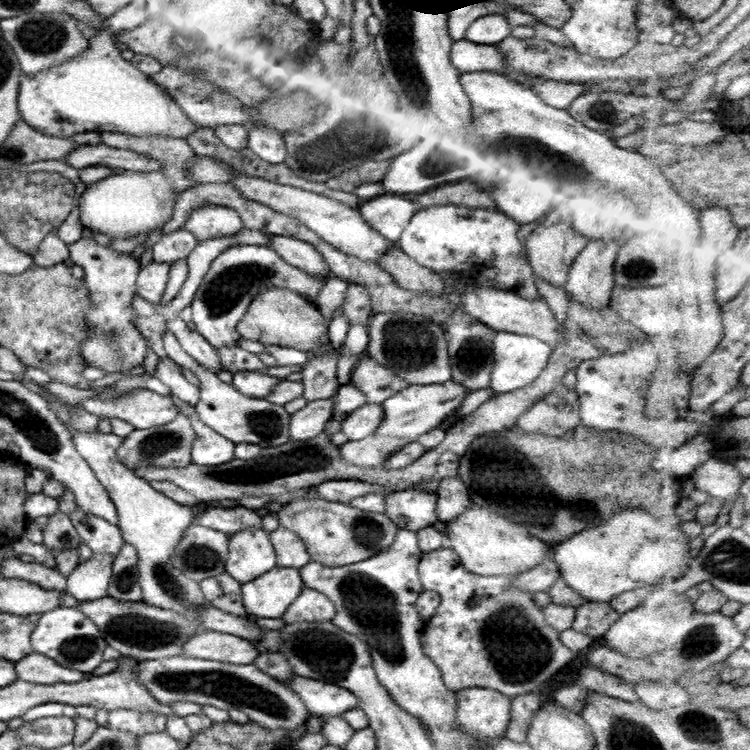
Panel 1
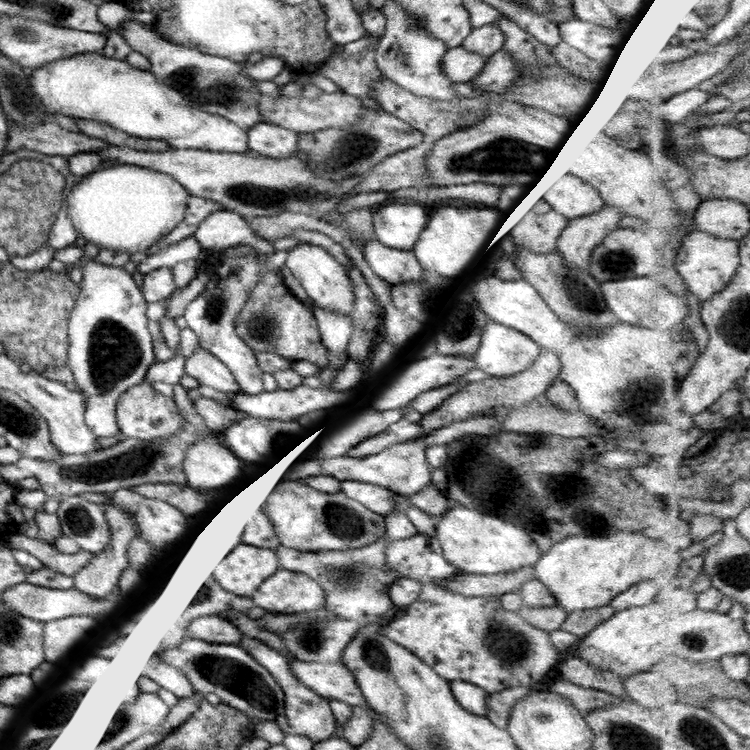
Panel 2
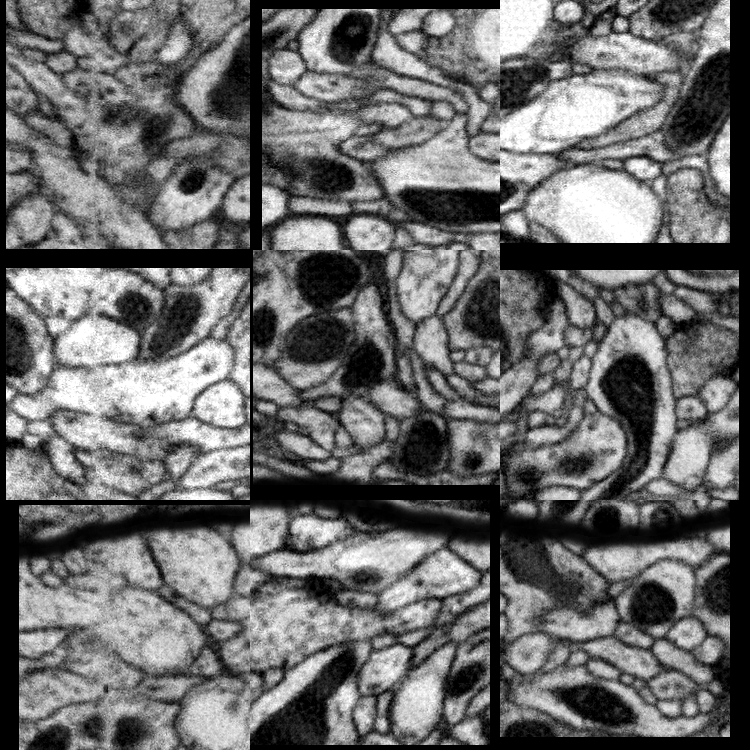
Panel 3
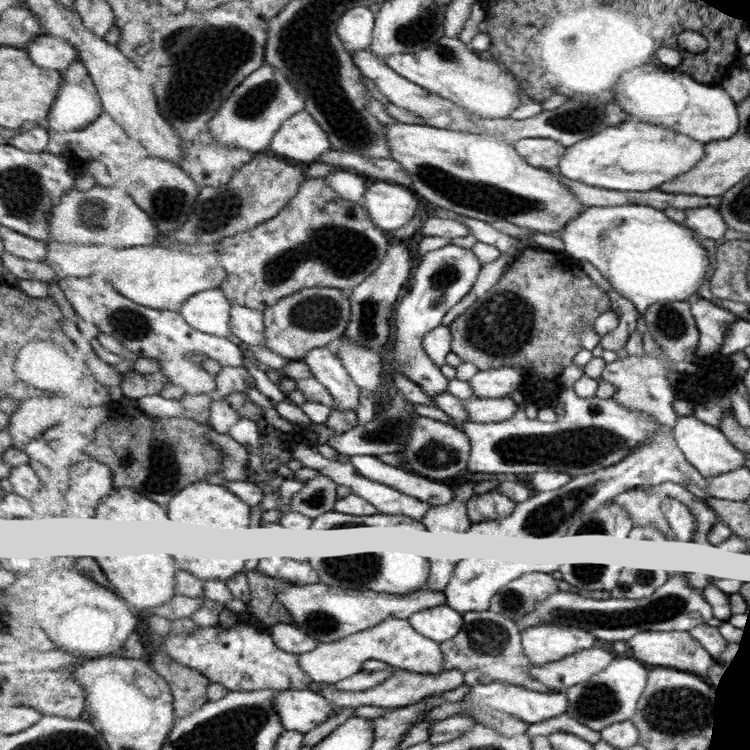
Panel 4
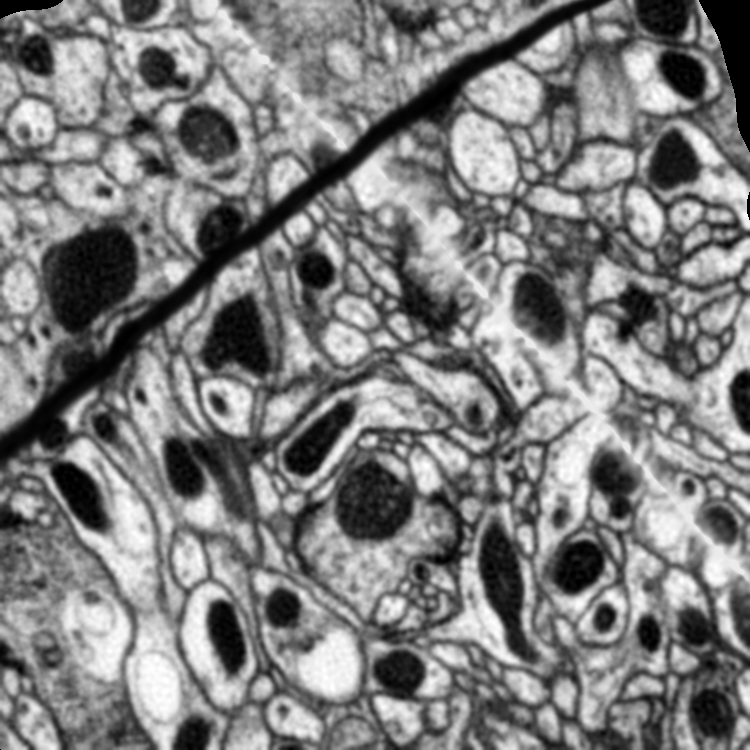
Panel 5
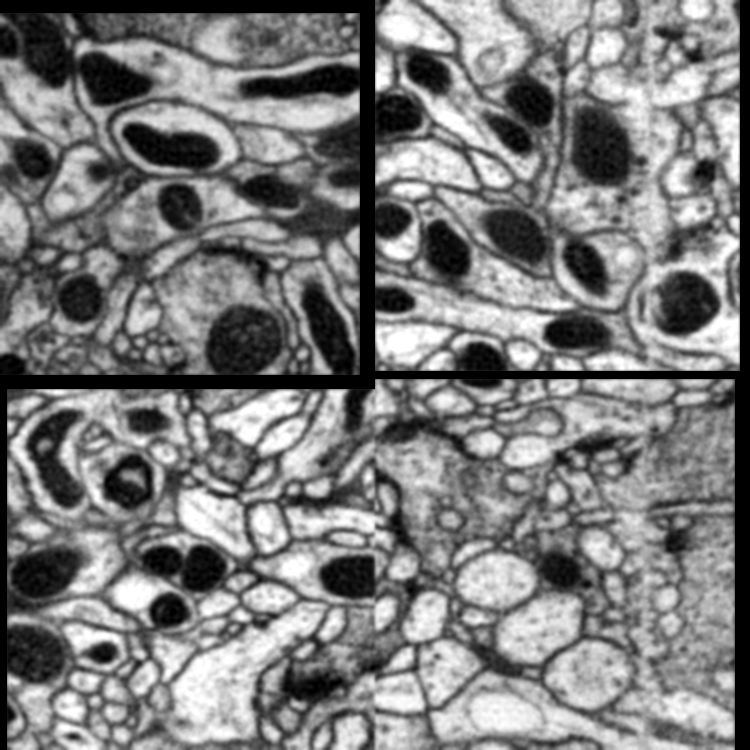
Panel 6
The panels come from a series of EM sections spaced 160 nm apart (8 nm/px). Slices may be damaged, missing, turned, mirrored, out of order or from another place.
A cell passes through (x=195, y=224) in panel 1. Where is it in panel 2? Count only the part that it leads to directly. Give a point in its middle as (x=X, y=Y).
(x=223, y=230)

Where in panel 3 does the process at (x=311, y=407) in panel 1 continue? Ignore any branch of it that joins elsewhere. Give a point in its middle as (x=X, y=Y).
(x=388, y=397)

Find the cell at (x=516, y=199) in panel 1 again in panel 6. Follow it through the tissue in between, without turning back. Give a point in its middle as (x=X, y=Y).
(x=491, y=174)

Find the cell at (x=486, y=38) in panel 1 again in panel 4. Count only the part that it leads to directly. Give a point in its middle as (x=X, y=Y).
(x=355, y=29)

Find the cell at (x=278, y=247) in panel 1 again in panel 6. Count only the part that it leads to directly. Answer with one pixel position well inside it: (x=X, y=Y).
(x=348, y=411)

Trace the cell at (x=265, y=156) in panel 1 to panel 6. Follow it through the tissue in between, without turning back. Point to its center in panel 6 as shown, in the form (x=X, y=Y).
(x=268, y=146)

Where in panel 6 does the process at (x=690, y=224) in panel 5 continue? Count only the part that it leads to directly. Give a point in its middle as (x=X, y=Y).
(x=396, y=743)

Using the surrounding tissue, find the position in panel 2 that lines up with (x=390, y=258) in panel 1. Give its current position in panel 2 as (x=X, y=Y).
(x=396, y=266)

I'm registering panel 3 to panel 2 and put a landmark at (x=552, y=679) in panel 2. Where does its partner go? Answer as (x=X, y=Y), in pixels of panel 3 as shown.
(x=216, y=669)

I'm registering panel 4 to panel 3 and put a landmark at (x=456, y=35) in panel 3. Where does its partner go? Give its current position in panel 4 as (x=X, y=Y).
(x=526, y=39)

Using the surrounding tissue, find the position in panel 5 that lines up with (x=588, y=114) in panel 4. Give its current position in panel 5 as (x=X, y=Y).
(x=162, y=621)

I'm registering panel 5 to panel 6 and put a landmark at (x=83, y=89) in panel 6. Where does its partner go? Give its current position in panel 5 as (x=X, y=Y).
(x=209, y=745)

